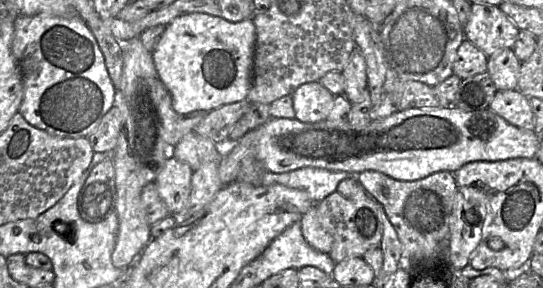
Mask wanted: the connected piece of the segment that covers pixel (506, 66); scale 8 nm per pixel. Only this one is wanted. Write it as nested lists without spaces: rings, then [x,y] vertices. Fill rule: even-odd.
[[[510,48],[492,54],[487,59],[487,71],[497,90],[517,89],[521,62]]]

